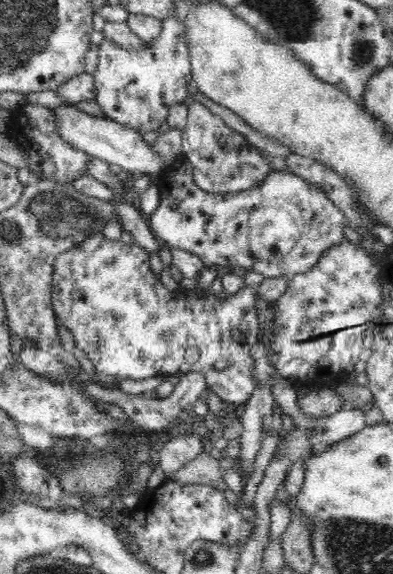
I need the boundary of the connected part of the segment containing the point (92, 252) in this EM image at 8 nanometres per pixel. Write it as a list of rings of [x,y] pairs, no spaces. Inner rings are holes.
[[[99,232],[96,235],[90,236],[86,240],[82,240],[80,244],[72,246],[70,250],[62,252],[62,254],[58,255],[55,260],[52,289],[53,295],[51,300],[55,312],[55,319],[57,320],[57,324],[62,324],[62,326],[66,326],[66,328],[70,330],[74,337],[76,348],[82,350],[88,357],[88,360],[90,360],[94,365],[94,373],[87,377],[88,380],[94,381],[102,387],[108,388],[113,385],[114,382],[122,380],[122,378],[144,380],[144,378],[150,378],[150,376],[166,377],[169,375],[183,375],[186,372],[198,371],[205,374],[207,388],[210,389],[209,391],[212,391],[224,402],[234,403],[236,406],[245,404],[256,388],[254,375],[250,373],[250,368],[252,368],[254,361],[252,361],[252,357],[248,355],[248,351],[244,349],[244,345],[242,345],[240,341],[236,340],[235,334],[241,333],[245,338],[247,338],[247,342],[251,342],[251,344],[257,343],[256,334],[258,334],[259,312],[256,306],[257,300],[254,287],[244,284],[238,292],[234,292],[234,294],[225,293],[225,296],[216,295],[210,288],[206,288],[206,290],[193,290],[192,292],[187,292],[181,289],[178,292],[170,292],[168,288],[161,283],[158,276],[154,274],[154,271],[152,271],[148,255],[148,251],[137,243],[127,245],[120,241],[120,239],[108,240],[103,232]],[[188,346],[196,346],[196,348],[198,348],[199,359],[192,364],[187,362],[186,358],[184,358]],[[220,360],[226,362],[226,366],[222,370],[214,370],[214,364],[220,362]]]

